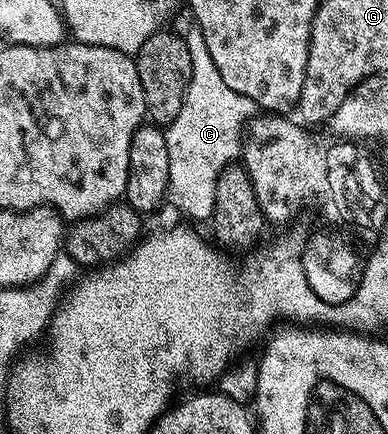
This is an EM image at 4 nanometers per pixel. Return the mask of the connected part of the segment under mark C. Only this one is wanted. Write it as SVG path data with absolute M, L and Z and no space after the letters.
M198 27L192 28L189 33L190 40L194 43L189 44L189 59L193 59L193 79L189 79L189 91L185 95L185 103L181 107L177 119L173 119L173 123L165 126L165 147L169 147L169 183L167 188L169 190L169 205L176 209L179 213L184 213L187 217L192 217L195 221L210 222L215 216L215 192L217 191L217 183L219 176L223 174L223 170L232 164L231 161L240 156L241 150L245 142L245 126L252 117L256 116L257 107L249 99L245 99L245 95L237 95L237 91L232 91L225 83L225 79L221 79L221 74L218 73L217 67L213 64L213 55L209 55L209 47L205 47L205 35L201 35Z

